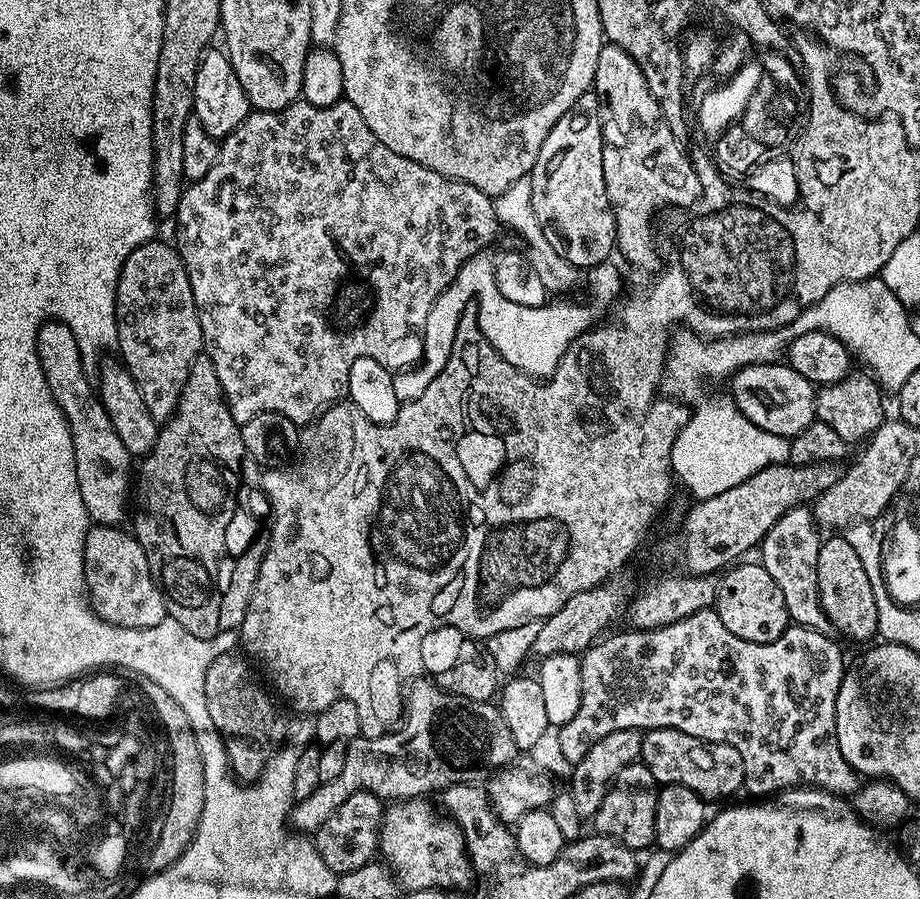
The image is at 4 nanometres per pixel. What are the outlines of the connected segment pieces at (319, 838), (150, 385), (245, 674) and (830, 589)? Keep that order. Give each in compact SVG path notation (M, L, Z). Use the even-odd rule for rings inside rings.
M373 792L350 794L350 798L346 798L346 802L342 802L342 806L338 806L338 810L334 810L334 814L330 814L330 818L326 818L326 822L322 822L314 834L316 850L322 862L337 874L353 872L373 863L378 852L378 837L385 811L385 801Z
M157 238L138 246L138 250L126 258L116 287L116 344L120 348L119 359L133 376L151 418L157 422L169 420L175 413L191 364L204 348L204 335L186 266L175 247L171 243L163 244L162 240Z
M230 651L210 662L206 670L206 710L210 710L210 722L224 739L233 777L240 782L255 782L263 776L272 753L285 743L286 724L280 721L280 712L268 697L269 689L252 677L249 661L236 655Z
M840 534L829 536L832 537L829 540L827 537L818 550L818 594L822 610L830 618L833 629L846 639L868 640L878 633L878 602L874 602L870 578L866 578L862 558L858 558L848 539Z

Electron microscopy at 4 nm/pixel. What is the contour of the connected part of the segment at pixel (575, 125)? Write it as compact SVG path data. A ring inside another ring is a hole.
M584 108L558 118L528 176L534 215L546 239L574 267L581 270L607 261L616 248L616 219L602 178L602 116Z

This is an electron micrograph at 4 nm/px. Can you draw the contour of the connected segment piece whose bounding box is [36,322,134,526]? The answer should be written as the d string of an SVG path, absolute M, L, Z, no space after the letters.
M49 322L40 327L40 333L36 339L36 349L38 350L38 360L42 366L42 372L46 374L46 384L50 386L50 394L62 410L62 414L68 423L70 438L74 442L74 466L78 474L78 490L82 490L82 502L88 511L89 521L93 525L123 525L125 523L123 521L124 511L127 510L128 504L130 508L130 485L134 480L134 460L115 432L107 410L103 407L97 393L94 391L93 381L91 384L88 381L87 374L84 373L86 365L82 354L78 350L78 342L66 324Z

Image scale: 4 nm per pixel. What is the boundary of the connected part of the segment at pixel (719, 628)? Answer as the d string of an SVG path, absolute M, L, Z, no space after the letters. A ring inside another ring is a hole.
M704 608L698 614L690 614L690 618L682 618L678 622L667 624L661 628L627 631L620 632L617 636L609 635L607 638L601 639L580 656L582 702L578 706L578 714L574 714L574 718L570 718L570 722L559 725L557 732L560 733L556 736L556 744L560 747L561 754L569 760L569 765L574 766L579 760L586 758L586 750L590 750L590 746L594 746L594 742L606 738L606 734L614 734L618 730L630 730L631 728L637 730L673 728L674 730L682 730L682 734L690 734L699 740L708 740L711 744L729 744L734 746L734 750L738 750L738 754L742 754L744 788L746 792L752 795L749 796L752 798L772 798L781 792L787 792L793 788L818 788L826 792L833 792L836 796L848 798L860 787L862 783L861 777L853 772L852 767L846 762L846 758L842 758L842 750L838 750L836 703L838 702L840 683L846 671L846 663L844 664L844 652L835 644L835 639L818 634L809 628L789 626L774 642L766 642L765 644L746 642L746 638L738 638L738 634L730 634L730 630L726 630L726 626L722 626L722 618L718 618L718 614L712 608ZM760 680L762 680L762 690L764 690L764 684L770 682L770 718L736 718L736 720L730 718L732 724L718 724L722 718L712 718L708 714L704 716L704 690L718 690L718 692L722 692L724 700L732 692L734 700L740 700L742 694L746 694L746 688L748 688L748 692L750 692L750 688L758 688ZM780 716L784 716L784 722L786 722L786 716L788 716L788 742L780 742L782 738L778 738L776 730L768 730L768 728L776 728L778 726L776 722L780 722Z

